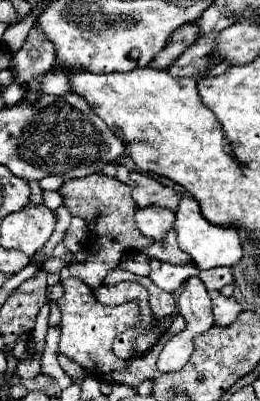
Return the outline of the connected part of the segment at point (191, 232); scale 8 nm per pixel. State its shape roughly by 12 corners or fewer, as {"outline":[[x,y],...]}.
{"outline":[[180,199],[180,249],[200,269],[232,267],[242,259],[234,225],[204,219],[198,201]]}

